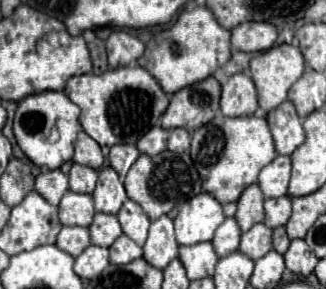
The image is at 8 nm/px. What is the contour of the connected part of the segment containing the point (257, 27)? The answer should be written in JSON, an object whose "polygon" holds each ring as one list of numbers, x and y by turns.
{"polygon":[[244,22,232,30,232,48,240,52,264,52,276,44,278,30,270,22]]}

